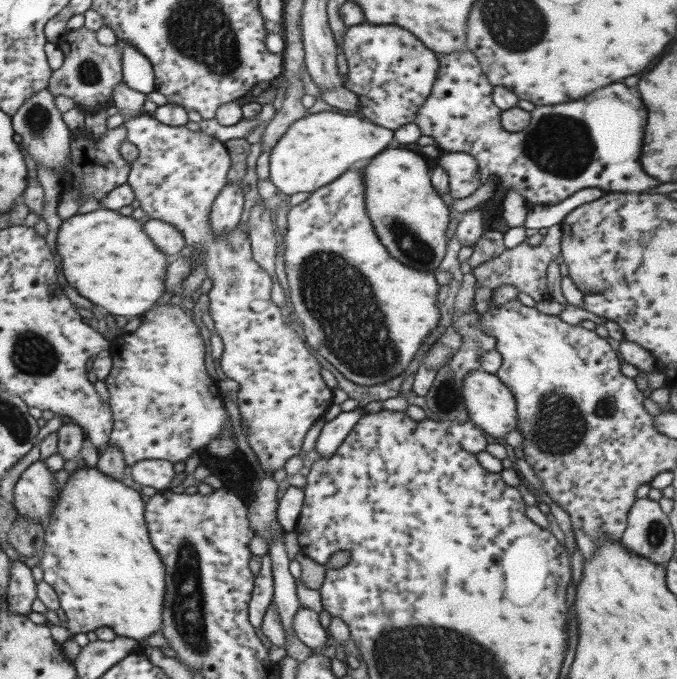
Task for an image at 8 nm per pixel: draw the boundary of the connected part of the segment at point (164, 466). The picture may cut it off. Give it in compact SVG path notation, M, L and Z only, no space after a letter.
M162 459L140 460L132 464L131 468L132 478L136 483L158 491L169 490L176 476L174 463Z

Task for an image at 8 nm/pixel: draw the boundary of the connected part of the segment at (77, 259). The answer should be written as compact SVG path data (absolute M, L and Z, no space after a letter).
M97 209L62 221L56 243L63 272L80 296L126 318L149 311L166 291L168 257L156 247L142 224L118 211Z

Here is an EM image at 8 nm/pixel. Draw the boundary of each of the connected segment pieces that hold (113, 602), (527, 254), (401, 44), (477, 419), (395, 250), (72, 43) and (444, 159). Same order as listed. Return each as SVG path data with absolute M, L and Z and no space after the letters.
M86 465L78 468L76 471L65 484L60 485L60 496L58 496L58 500L56 500L52 512L50 512L49 520L46 522L44 538L46 546L44 554L41 554L39 560L39 564L43 568L43 580L50 584L56 591L60 601L60 607L62 607L62 610L64 610L68 617L68 626L66 628L72 636L79 632L92 632L96 628L106 626L114 630L117 636L132 638L132 640L136 640L138 643L145 642L146 638L150 638L152 634L156 634L156 632L160 633L160 630L162 630L162 612L164 612L164 594L166 594L166 567L164 567L158 551L154 549L152 541L150 541L146 519L144 518L146 498L136 492L136 490L125 486L124 482L116 481L105 476L97 467Z
M554 225L548 228L548 232L538 246L532 246L526 241L518 247L506 249L499 256L492 258L478 267L472 269L471 273L476 277L475 288L490 288L494 291L504 284L511 284L518 288L520 292L532 296L536 302L550 302L551 296L548 292L548 280L546 279L546 269L550 262L556 260L561 255L561 226Z
M365 21L347 28L340 51L345 54L348 64L343 86L356 94L364 118L391 131L414 123L436 82L440 63L433 50L400 26Z
M476 370L469 373L469 376L463 381L465 407L469 413L469 419L473 424L480 427L483 432L494 436L494 438L503 438L517 430L516 425L519 424L517 403L512 391L508 389L506 384L500 381L496 374Z
M391 144L362 168L366 183L366 213L380 242L396 260L414 270L436 272L446 254L450 211L431 183L425 156Z
M81 27L65 31L56 40L64 58L60 67L53 68L48 90L55 96L68 96L84 111L107 107L114 87L123 81L121 49L116 45L104 45L96 39L96 31Z
M446 152L438 157L438 165L444 167L449 176L451 196L468 198L480 187L478 161L465 152Z

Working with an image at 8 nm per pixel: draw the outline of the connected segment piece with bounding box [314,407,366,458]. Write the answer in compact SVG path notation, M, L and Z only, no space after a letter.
M360 407L352 412L341 412L333 420L326 422L314 448L322 457L332 456L364 414L365 410Z

